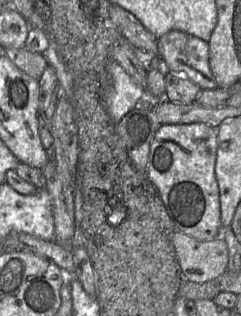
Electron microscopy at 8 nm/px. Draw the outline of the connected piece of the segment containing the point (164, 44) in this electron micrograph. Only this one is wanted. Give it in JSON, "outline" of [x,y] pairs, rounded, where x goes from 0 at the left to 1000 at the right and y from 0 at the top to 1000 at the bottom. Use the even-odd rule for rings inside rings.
{"outline":[[[714,95],[656,120],[656,174],[693,228],[751,237],[838,285],[905,275],[867,209],[867,136]]]}

